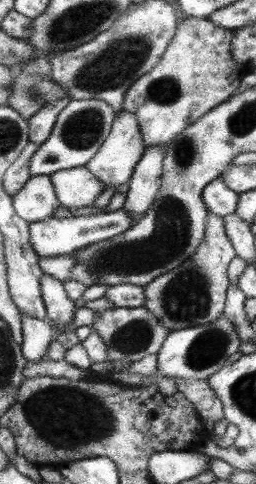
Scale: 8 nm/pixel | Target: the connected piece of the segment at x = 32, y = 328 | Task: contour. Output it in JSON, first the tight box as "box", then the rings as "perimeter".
{"box":[19,312,56,362],"perimeter":[[[19,312],[19,315],[22,334],[22,343],[19,347],[23,356],[27,358],[27,362],[46,359],[46,350],[54,339],[56,331],[46,320],[36,319],[24,312]]]}

